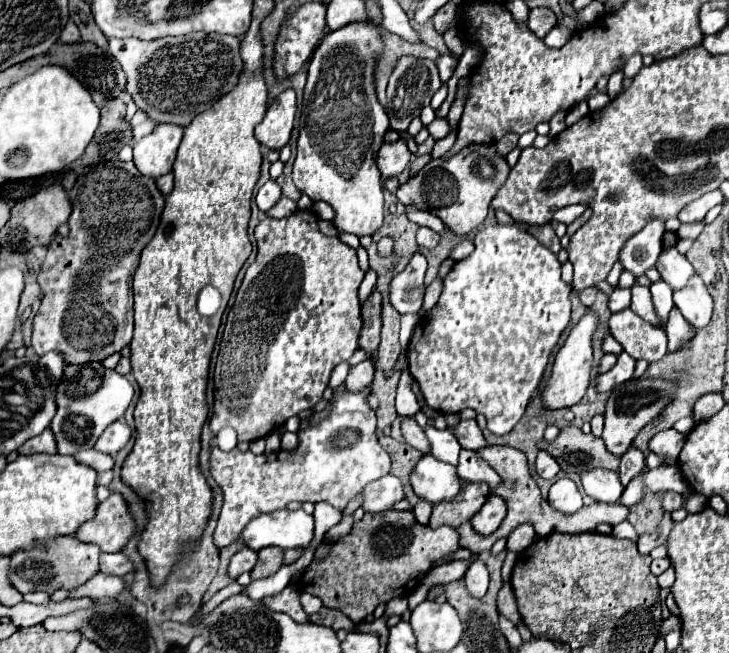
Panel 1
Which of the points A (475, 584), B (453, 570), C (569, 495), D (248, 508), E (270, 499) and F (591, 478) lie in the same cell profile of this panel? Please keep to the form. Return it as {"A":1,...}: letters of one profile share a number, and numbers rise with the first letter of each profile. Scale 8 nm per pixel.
{"A":1,"B":2,"C":3,"D":4,"E":4,"F":5}

